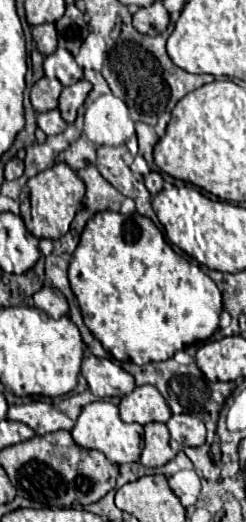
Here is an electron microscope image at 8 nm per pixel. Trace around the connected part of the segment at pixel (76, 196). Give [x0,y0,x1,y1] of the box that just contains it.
[20,163,84,239]

